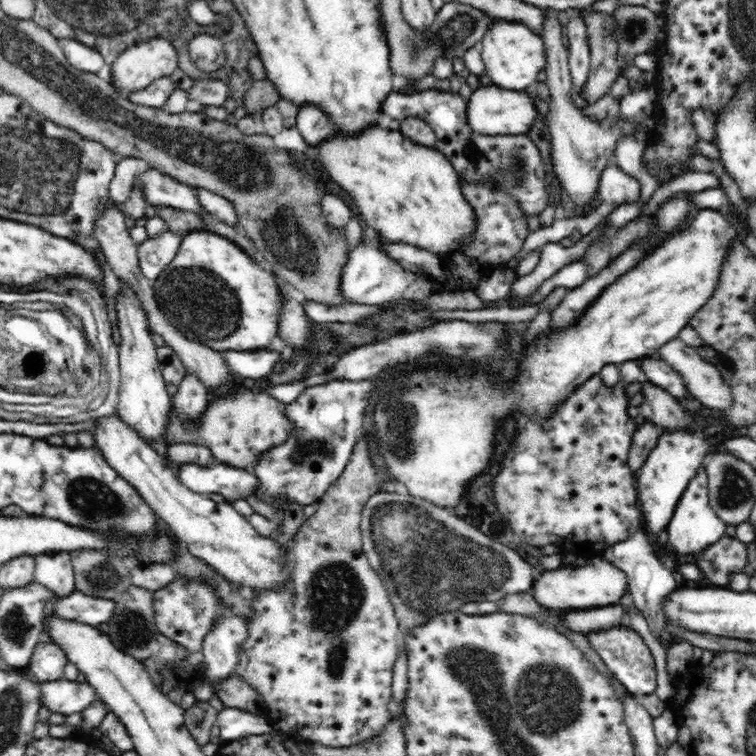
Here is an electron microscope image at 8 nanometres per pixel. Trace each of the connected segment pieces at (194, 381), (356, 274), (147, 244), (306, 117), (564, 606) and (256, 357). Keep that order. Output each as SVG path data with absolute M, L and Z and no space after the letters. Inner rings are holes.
M190 372L178 386L178 392L173 398L172 409L181 416L182 421L199 421L208 404L208 390L202 386L200 378Z
M368 228L361 236L360 244L349 251L348 260L342 268L342 284L340 284L346 302L384 305L400 298L422 300L437 291L432 281L405 270L398 262L387 256L384 248L388 248L389 244L390 242L382 238L382 234Z
M169 231L156 238L148 237L137 246L139 267L148 281L153 282L171 263L181 240L182 235Z
M302 105L296 117L295 128L307 146L312 148L335 133L332 119L318 105Z
M603 558L588 560L584 566L558 568L544 572L534 582L534 598L548 610L585 610L618 604L620 597L628 591L627 575Z
M256 350L256 352L228 351L224 360L230 366L235 378L260 378L272 372L272 368L280 362L280 354L276 350Z

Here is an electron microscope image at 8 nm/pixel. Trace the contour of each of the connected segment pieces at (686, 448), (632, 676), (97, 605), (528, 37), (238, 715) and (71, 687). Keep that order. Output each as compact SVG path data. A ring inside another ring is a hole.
M702 429L661 430L656 446L648 453L646 462L637 472L635 480L638 504L642 512L642 525L650 535L657 535L658 532L666 530L682 493L703 466L710 448L712 444Z
M627 625L612 627L608 631L590 631L585 637L628 693L639 697L655 692L657 687L655 658L642 636L634 629L630 629Z
M76 590L54 602L54 614L59 618L93 627L110 621L115 611L114 599L94 598Z
M496 19L481 38L481 57L492 84L505 89L524 91L536 83L536 76L545 69L546 53L543 38L518 21Z
M224 707L217 713L218 739L233 741L252 735L272 732L272 726L265 715L255 715L239 708Z
M65 678L40 682L40 706L47 706L51 712L65 716L82 712L99 699L94 687L88 682L79 683Z

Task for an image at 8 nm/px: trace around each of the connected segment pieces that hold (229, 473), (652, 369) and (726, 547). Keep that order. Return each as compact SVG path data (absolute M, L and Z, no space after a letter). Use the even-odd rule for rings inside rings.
M217 463L207 468L198 464L182 464L176 471L178 481L198 494L221 494L228 503L256 494L258 478L245 469Z
M650 356L644 359L640 366L646 373L646 380L652 384L662 387L677 400L688 396L689 391L682 376L673 370L664 360L656 356Z
M725 534L708 548L694 554L694 562L708 584L729 588L730 574L743 573L748 564L746 543Z

